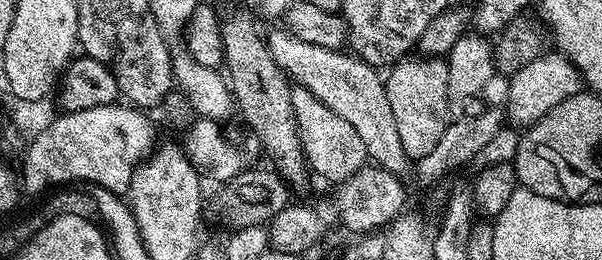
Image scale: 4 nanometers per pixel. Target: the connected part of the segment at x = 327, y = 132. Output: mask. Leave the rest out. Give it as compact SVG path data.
M290 94L294 117L298 123L298 131L302 138L302 150L306 154L306 162L315 177L323 176L326 180L341 182L352 178L360 169L367 167L368 157L364 142L360 142L360 134L352 130L352 125L344 122L340 114L328 110L324 102L314 104L313 100L306 100L306 96Z

